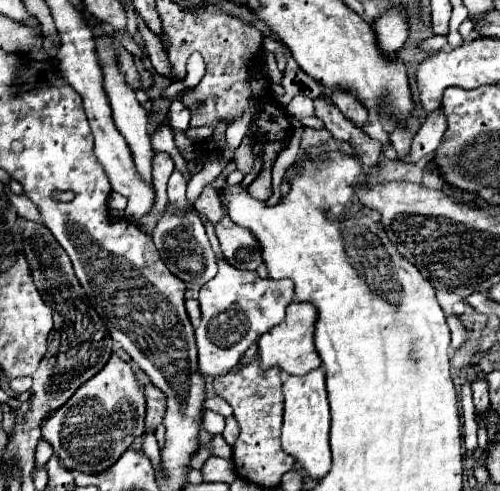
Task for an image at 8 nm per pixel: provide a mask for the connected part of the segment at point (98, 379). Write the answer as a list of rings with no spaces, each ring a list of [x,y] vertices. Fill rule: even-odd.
[[[112,353],[108,363],[92,379],[84,381],[62,407],[42,421],[42,437],[54,447],[66,469],[94,473],[116,463],[130,443],[144,433],[144,417],[146,399],[142,385],[130,363]]]

